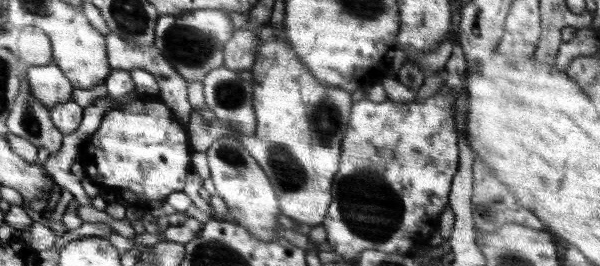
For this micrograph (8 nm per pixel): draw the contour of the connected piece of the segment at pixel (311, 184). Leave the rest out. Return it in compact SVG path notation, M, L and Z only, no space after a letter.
M266 23L260 26L257 37L258 50L249 69L256 130L252 136L241 136L241 142L273 183L282 214L301 225L319 223L326 219L327 207L333 199L331 183L350 118L351 93L328 86L313 75L287 41L285 31L276 34Z

